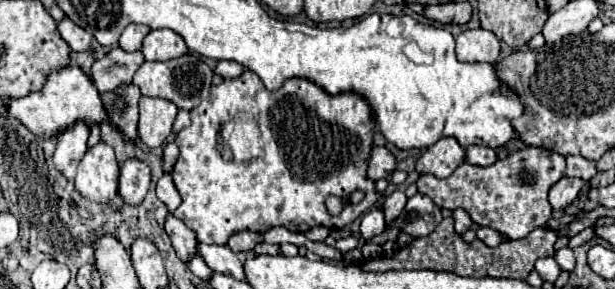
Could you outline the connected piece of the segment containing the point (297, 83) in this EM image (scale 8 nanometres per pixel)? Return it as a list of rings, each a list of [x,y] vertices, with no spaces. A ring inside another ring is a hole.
[[[245,70],[243,76],[223,80],[219,86],[213,86],[209,98],[191,110],[191,126],[183,128],[175,138],[179,158],[171,176],[183,202],[173,216],[195,230],[199,242],[221,246],[241,230],[263,234],[273,226],[283,226],[291,232],[307,232],[313,226],[327,226],[331,230],[343,228],[381,198],[381,194],[375,190],[375,182],[367,176],[367,164],[373,148],[373,128],[373,112],[369,110],[365,98],[357,98],[357,94],[341,92],[331,96],[307,78],[289,78],[279,90],[269,92],[255,72]],[[237,112],[247,112],[257,118],[263,138],[263,158],[253,162],[233,162],[223,160],[223,154],[217,150],[217,134],[223,122],[233,120]],[[355,190],[365,192],[365,200],[359,204],[347,202],[339,216],[327,214],[327,196],[333,194],[337,198],[349,198]]]

